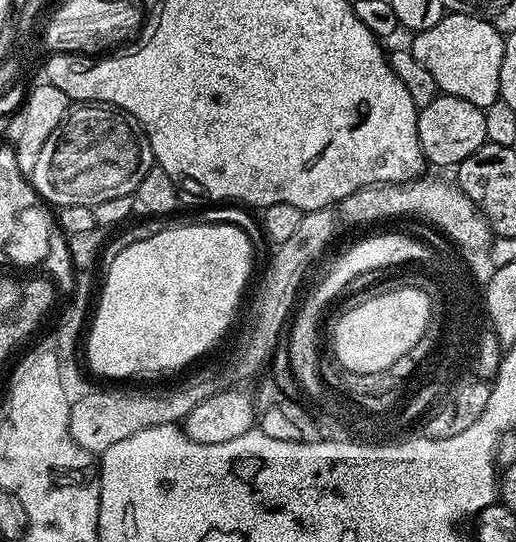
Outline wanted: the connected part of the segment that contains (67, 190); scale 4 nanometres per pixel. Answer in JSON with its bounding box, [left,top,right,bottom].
[30,102,153,209]

